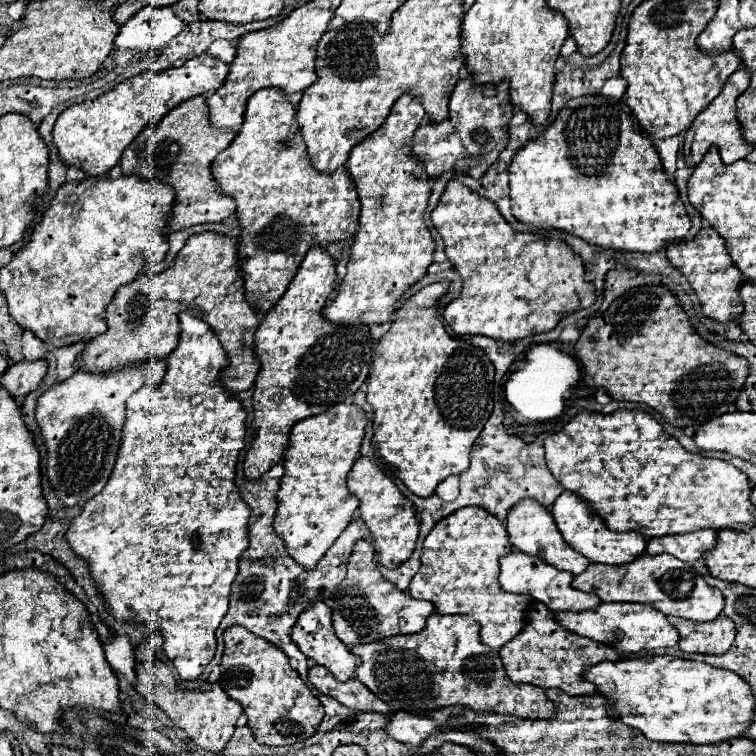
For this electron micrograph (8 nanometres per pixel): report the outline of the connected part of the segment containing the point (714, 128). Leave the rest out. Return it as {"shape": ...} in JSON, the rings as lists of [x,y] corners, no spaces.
{"shape":[[[738,68],[724,84],[722,92],[712,100],[712,104],[700,112],[700,116],[692,122],[692,126],[686,132],[686,140],[684,140],[684,160],[688,166],[696,166],[704,154],[708,152],[710,146],[716,146],[720,150],[720,158],[724,164],[732,164],[740,158],[744,158],[748,152],[752,152],[752,148],[744,142],[740,124],[736,120],[736,98],[748,88],[748,80],[750,74],[742,68]]]}

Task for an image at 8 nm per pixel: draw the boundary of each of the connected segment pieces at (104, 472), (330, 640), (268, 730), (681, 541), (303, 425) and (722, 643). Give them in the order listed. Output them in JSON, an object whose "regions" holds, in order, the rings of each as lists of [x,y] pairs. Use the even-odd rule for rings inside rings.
{"regions":[[[[150,360],[136,368],[112,374],[88,374],[78,370],[68,380],[48,388],[36,406],[36,422],[46,444],[46,476],[64,506],[76,506],[96,496],[116,462],[124,424],[126,400],[144,384],[160,384],[166,360]]],[[[314,602],[312,606],[308,606],[296,620],[294,628],[292,628],[292,640],[298,644],[298,648],[310,658],[314,660],[316,664],[322,664],[326,666],[332,676],[338,680],[338,682],[344,682],[344,680],[350,680],[354,678],[354,672],[356,668],[360,666],[360,658],[356,658],[334,634],[332,630],[332,614],[330,614],[330,608],[324,604],[324,602]]],[[[242,626],[228,628],[224,632],[224,644],[220,686],[230,698],[242,704],[256,742],[266,746],[288,746],[310,738],[324,718],[324,708],[290,666],[290,658],[284,656],[278,646],[272,646],[268,640]]],[[[696,530],[688,534],[678,536],[664,536],[664,538],[652,538],[648,540],[646,554],[672,554],[678,560],[684,562],[696,562],[704,552],[712,550],[716,546],[718,532],[716,530]]],[[[336,404],[318,416],[296,422],[296,426],[290,432],[290,446],[284,454],[286,474],[280,480],[274,530],[284,540],[288,554],[304,568],[314,568],[320,562],[320,558],[328,552],[328,548],[334,544],[338,534],[348,526],[354,510],[360,504],[358,498],[348,492],[346,476],[352,464],[356,462],[356,456],[364,438],[364,428],[366,428],[366,414],[362,408],[354,404]]],[[[720,614],[716,620],[700,624],[684,618],[670,616],[670,624],[680,632],[680,650],[684,652],[700,652],[700,654],[724,654],[734,642],[736,628],[734,622]]]]}

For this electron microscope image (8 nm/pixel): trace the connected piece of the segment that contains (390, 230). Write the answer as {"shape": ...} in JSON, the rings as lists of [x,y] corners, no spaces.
{"shape":[[[404,94],[392,106],[386,122],[352,148],[344,164],[356,184],[362,212],[346,264],[348,272],[336,296],[322,310],[322,316],[332,324],[374,326],[390,320],[394,302],[410,284],[418,282],[432,264],[434,242],[424,224],[430,186],[424,168],[410,154],[412,136],[424,116],[420,102],[412,94]]]}

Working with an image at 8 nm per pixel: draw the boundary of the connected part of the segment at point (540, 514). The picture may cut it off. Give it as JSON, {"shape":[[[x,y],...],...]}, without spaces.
{"shape":[[[532,498],[520,500],[516,506],[512,506],[508,510],[506,530],[508,530],[508,536],[510,536],[512,548],[516,548],[516,550],[520,550],[524,554],[530,554],[534,558],[540,558],[544,562],[550,562],[558,570],[566,570],[566,572],[572,572],[576,576],[576,574],[584,572],[588,568],[588,564],[590,564],[582,554],[578,554],[576,550],[572,550],[564,542],[564,538],[560,536],[560,532],[556,528],[556,522],[554,522],[552,514]]]}

